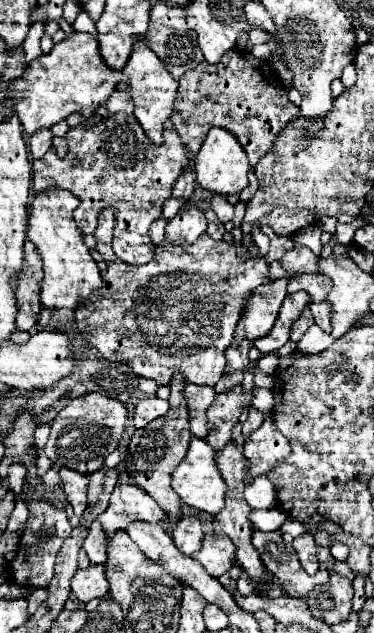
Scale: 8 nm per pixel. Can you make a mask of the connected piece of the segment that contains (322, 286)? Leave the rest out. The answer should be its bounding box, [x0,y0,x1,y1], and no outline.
[287,274,331,302]

